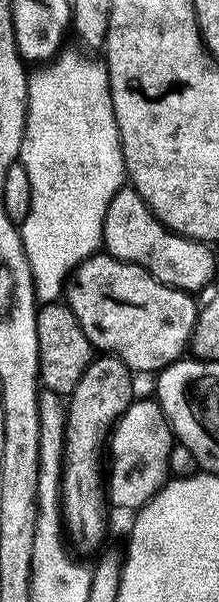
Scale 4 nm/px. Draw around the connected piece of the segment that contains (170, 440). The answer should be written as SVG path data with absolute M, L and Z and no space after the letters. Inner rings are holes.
M135 399L130 405L128 419L123 418L118 421L112 433L112 448L114 444L114 469L108 472L108 500L111 505L118 508L131 508L137 510L144 503L144 496L138 492L130 492L130 460L138 464L143 460L144 463L150 464L154 472L165 473L168 468L167 461L170 458L170 451L176 443L175 437L170 430L170 424L166 416L160 410L156 410L156 404L153 399L141 400ZM130 420L130 424L129 421ZM130 432L134 436L142 436L143 448L134 444L130 448ZM131 452L131 456L130 456ZM142 452L142 456L141 456Z

